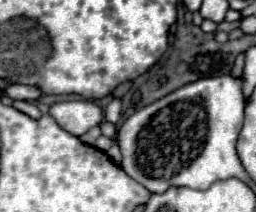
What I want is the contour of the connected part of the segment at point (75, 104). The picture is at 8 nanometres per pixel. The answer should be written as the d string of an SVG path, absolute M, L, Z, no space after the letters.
M76 99L76 101L58 101L50 107L48 111L54 121L68 131L70 135L84 135L86 131L90 131L94 125L98 125L102 121L102 111L94 101L84 101L84 99Z

